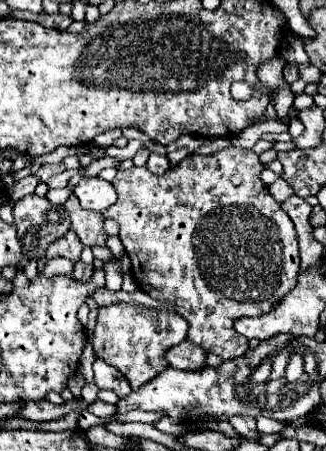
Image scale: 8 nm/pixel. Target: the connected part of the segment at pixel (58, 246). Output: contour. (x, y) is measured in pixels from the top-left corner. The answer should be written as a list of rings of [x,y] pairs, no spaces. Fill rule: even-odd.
[[[71,229],[63,239],[55,241],[49,249],[47,249],[47,255],[43,259],[39,259],[39,271],[43,271],[43,265],[45,261],[53,259],[53,257],[65,257],[69,261],[79,261],[79,255],[83,251],[83,243],[79,241],[79,237],[75,235],[75,231]]]

